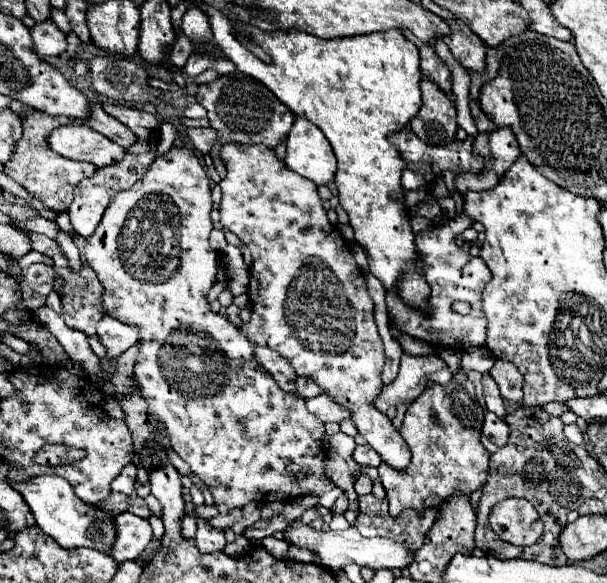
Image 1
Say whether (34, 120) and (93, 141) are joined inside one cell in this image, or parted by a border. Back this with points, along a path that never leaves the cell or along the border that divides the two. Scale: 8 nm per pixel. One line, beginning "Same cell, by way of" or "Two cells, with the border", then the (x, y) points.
Two cells, with the border (76, 121), (73, 125), (54, 129), (48, 139), (49, 146), (57, 154), (63, 155), (65, 158), (93, 163), (97, 168)

